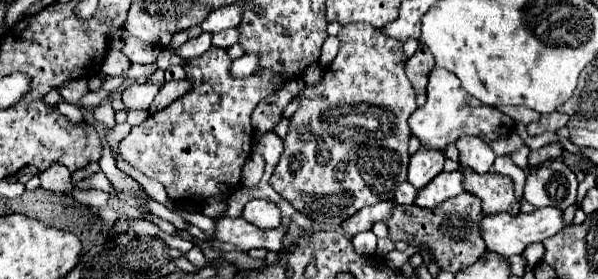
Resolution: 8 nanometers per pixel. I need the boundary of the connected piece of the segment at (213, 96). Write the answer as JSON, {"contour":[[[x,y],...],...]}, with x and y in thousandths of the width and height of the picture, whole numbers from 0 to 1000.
{"contour":[[[348,176],[341,197],[314,219],[308,247],[314,262],[314,283],[321,283],[324,297],[321,326],[294,355],[278,391],[251,412],[241,441],[221,455],[214,491],[201,513],[204,563],[251,642],[271,656],[281,706],[291,720],[334,728],[358,699],[386,699],[390,670],[401,663],[401,606],[421,541],[425,462],[418,441],[418,412],[431,362],[438,362],[438,348],[465,326],[475,305],[472,276],[458,276],[455,262],[438,262],[435,276],[418,269],[408,283],[391,283],[381,262],[385,226],[388,219],[381,190],[371,176]]]}

